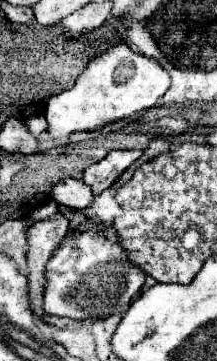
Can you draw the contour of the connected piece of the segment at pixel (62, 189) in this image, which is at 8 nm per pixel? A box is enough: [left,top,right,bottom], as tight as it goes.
[52,179,94,211]

